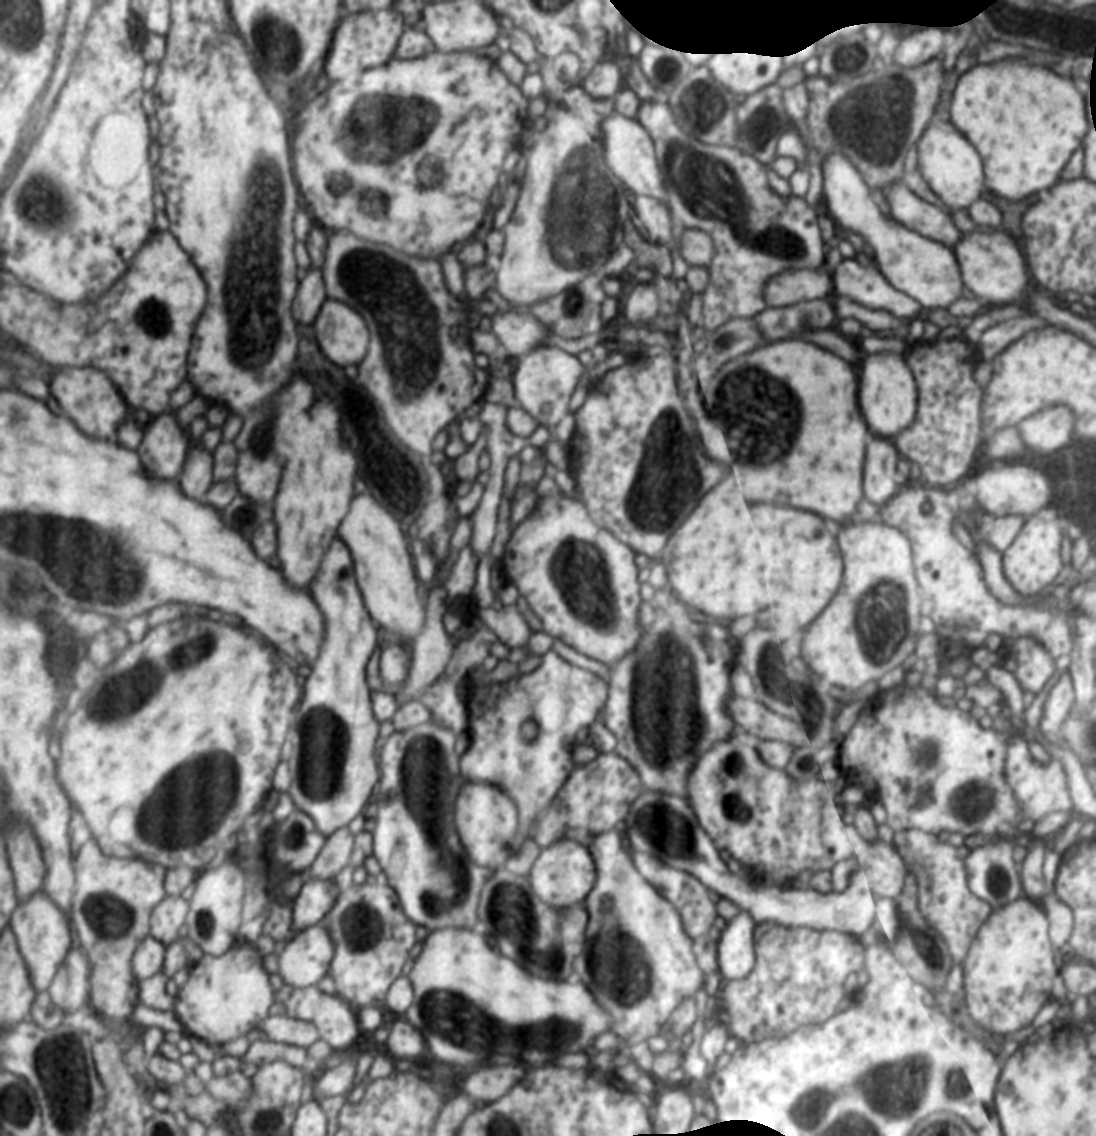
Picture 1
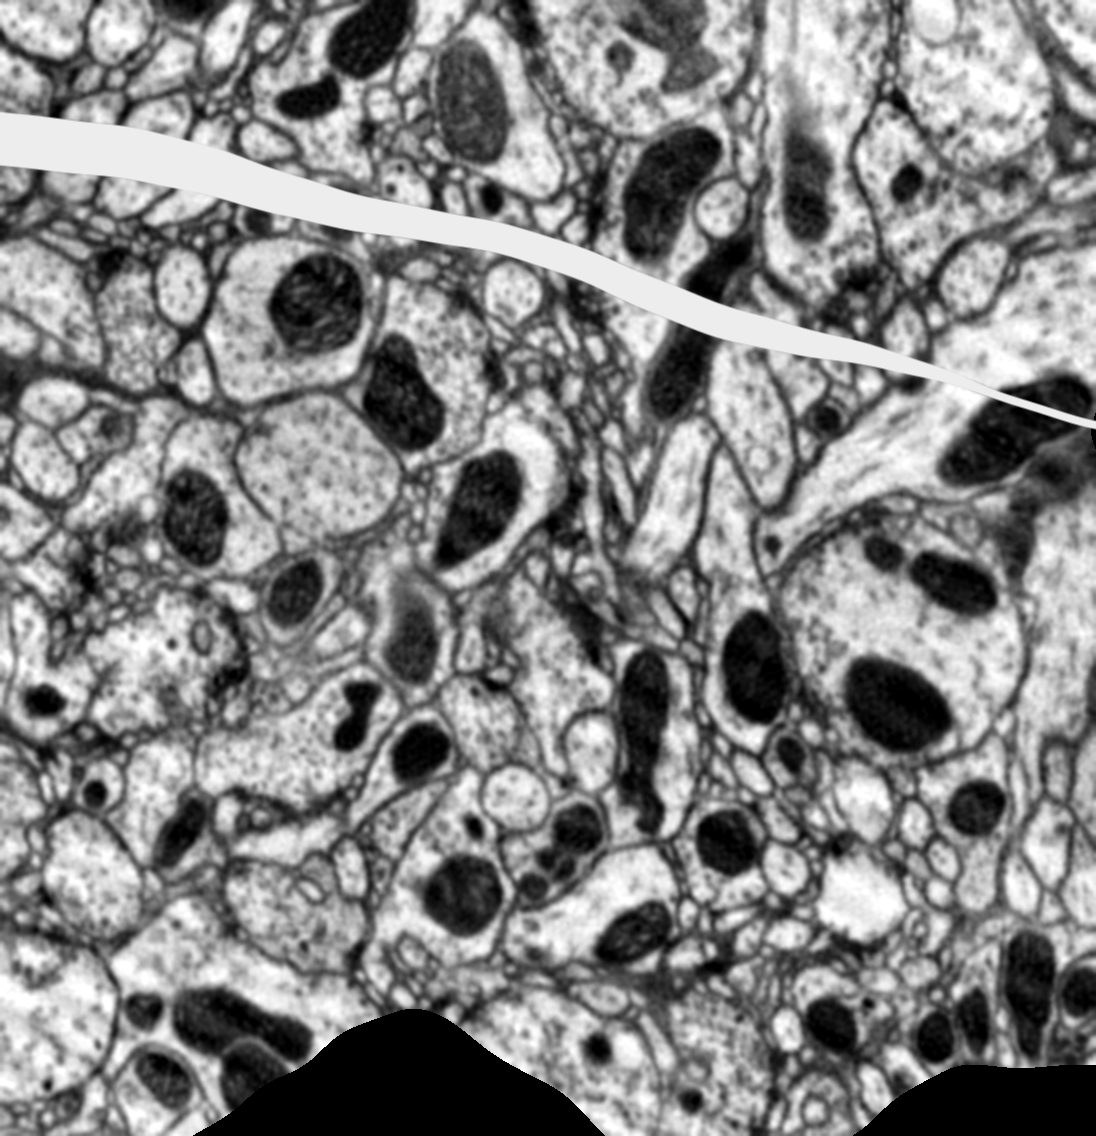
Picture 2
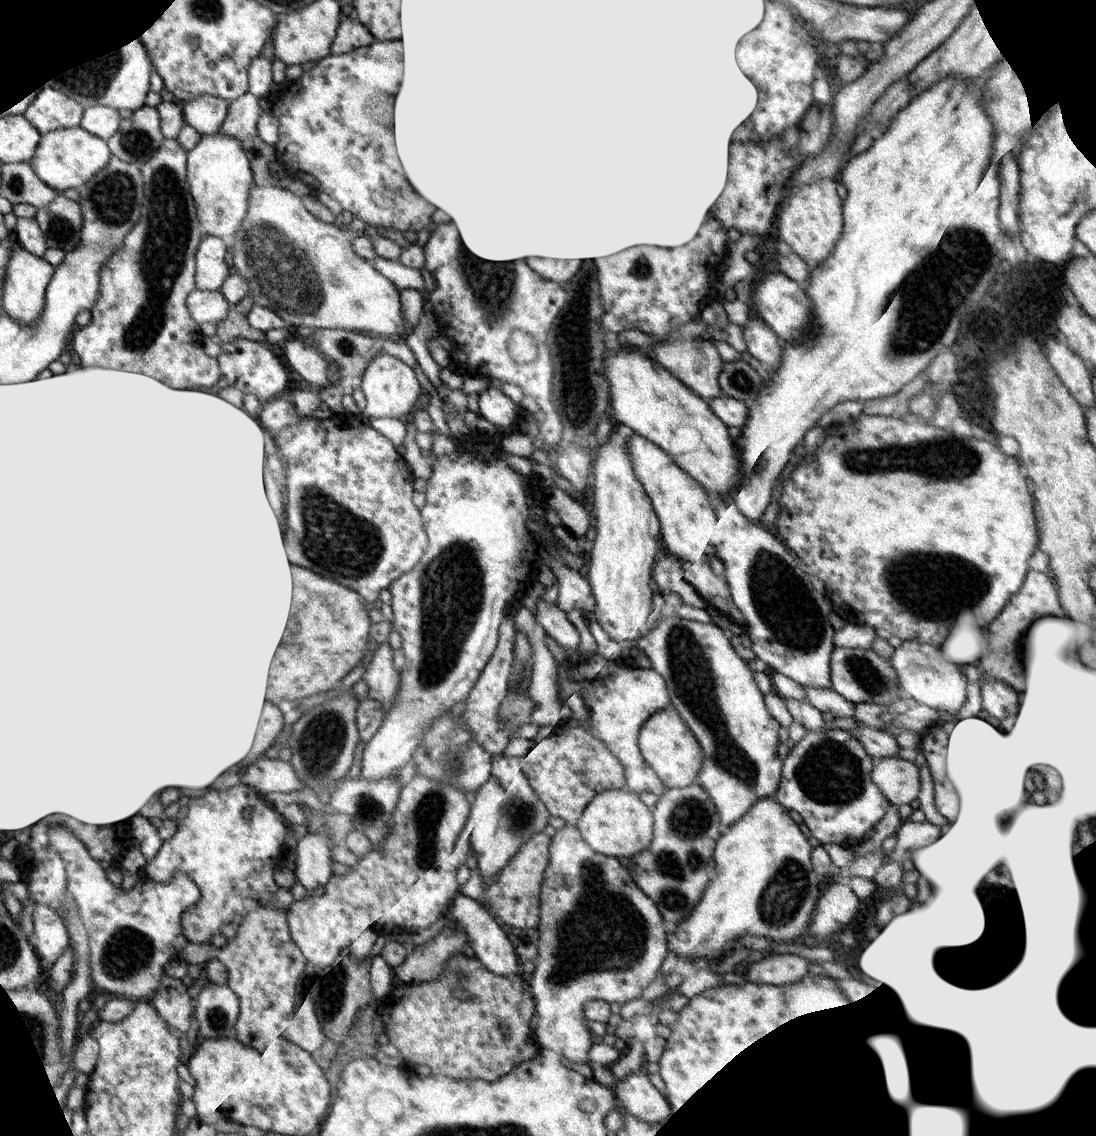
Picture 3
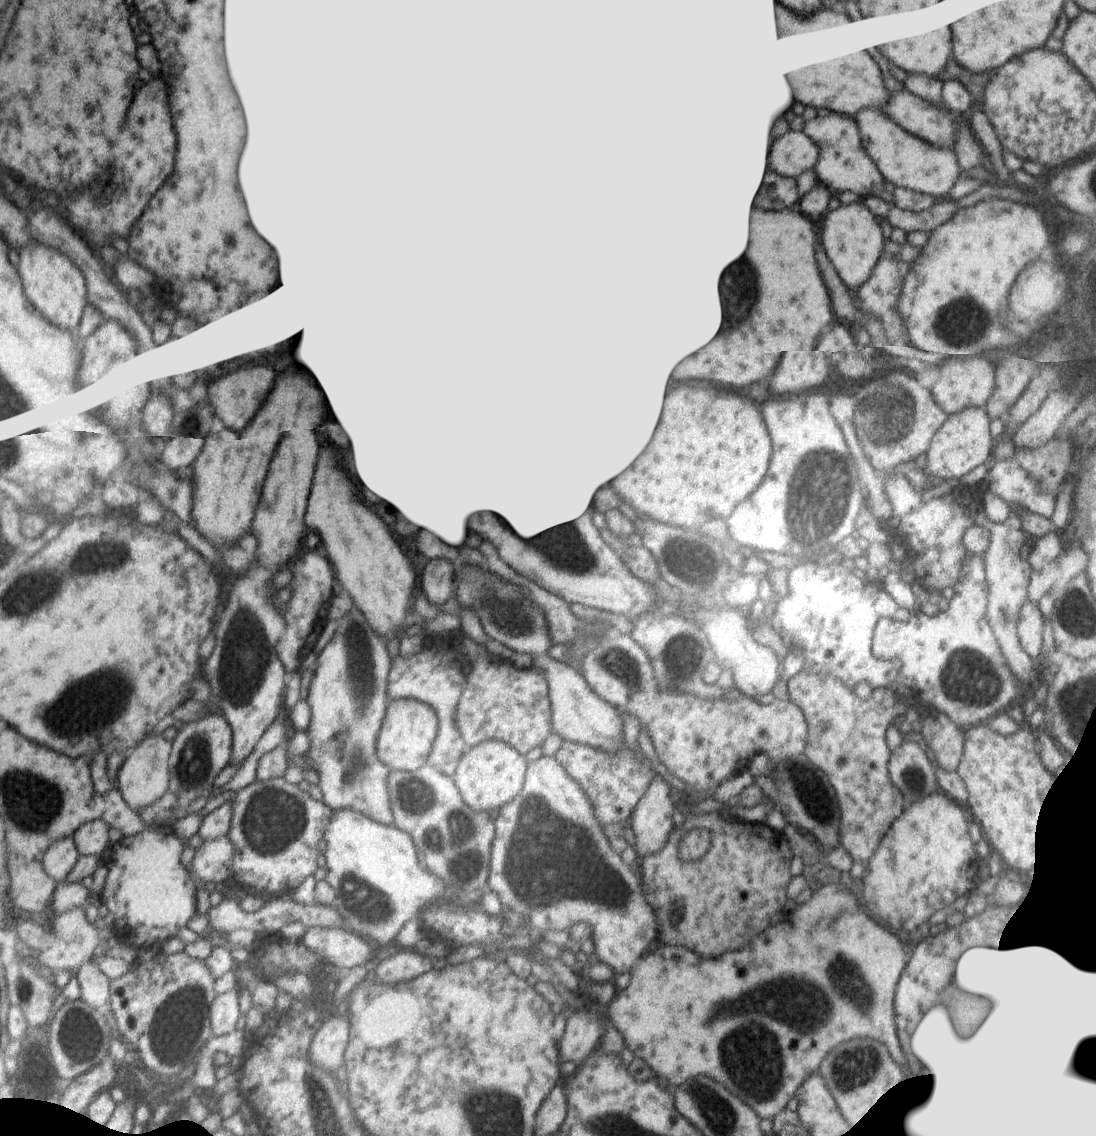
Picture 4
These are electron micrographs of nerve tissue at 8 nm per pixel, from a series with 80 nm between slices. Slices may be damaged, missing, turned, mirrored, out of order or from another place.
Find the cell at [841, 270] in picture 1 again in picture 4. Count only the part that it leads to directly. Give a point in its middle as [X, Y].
[842, 165]

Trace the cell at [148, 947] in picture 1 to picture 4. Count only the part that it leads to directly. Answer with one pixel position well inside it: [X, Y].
[58, 861]

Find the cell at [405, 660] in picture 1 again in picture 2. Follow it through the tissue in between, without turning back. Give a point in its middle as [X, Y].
[681, 588]

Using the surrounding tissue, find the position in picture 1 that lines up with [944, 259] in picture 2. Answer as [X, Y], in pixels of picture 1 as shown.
[119, 391]

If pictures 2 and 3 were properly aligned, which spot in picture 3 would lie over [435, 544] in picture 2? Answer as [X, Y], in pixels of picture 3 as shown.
[425, 654]

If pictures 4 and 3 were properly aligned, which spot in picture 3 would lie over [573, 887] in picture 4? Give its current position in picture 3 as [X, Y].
[590, 966]

